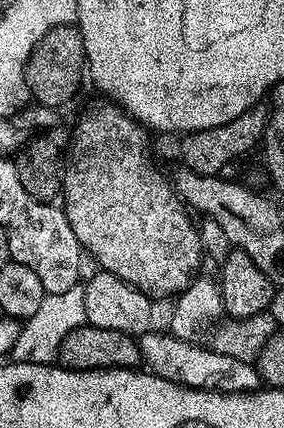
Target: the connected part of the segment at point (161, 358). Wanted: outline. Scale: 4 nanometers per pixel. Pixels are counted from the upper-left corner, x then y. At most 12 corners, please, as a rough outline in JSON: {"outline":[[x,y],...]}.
{"outline":[[150,330],[143,365],[188,388],[253,392],[251,362]]}

